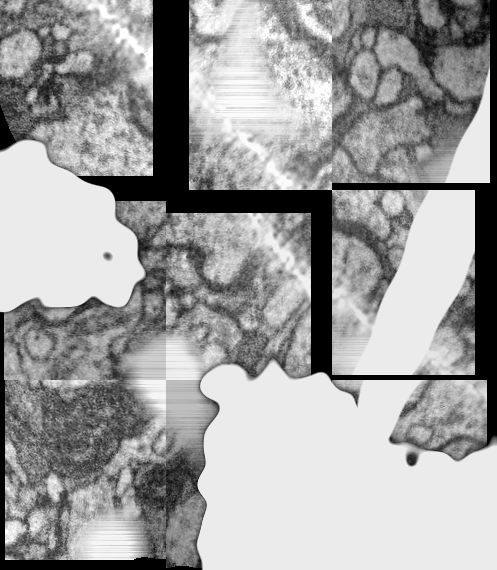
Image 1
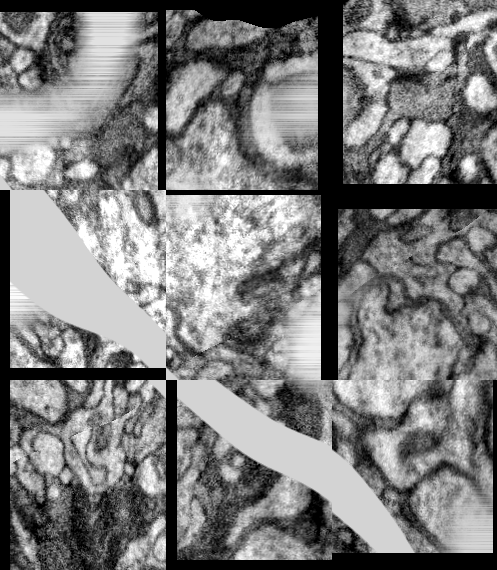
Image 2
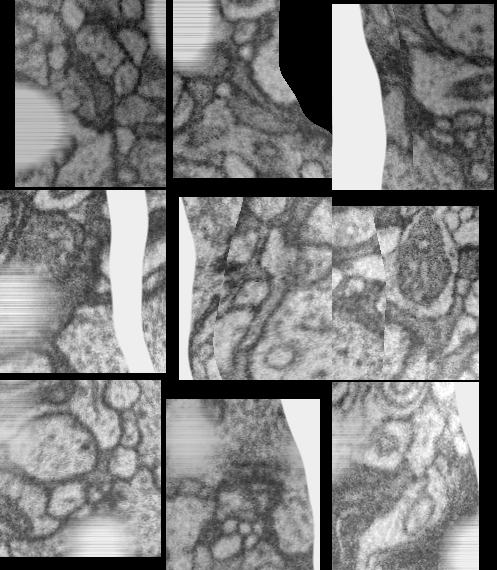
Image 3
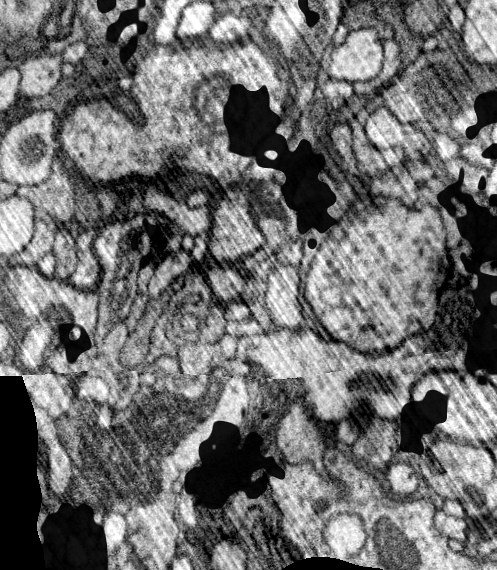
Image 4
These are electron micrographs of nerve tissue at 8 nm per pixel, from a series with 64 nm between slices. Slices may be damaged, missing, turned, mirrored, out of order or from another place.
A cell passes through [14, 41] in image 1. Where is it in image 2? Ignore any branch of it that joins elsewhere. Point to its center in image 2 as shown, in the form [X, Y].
[31, 164]

